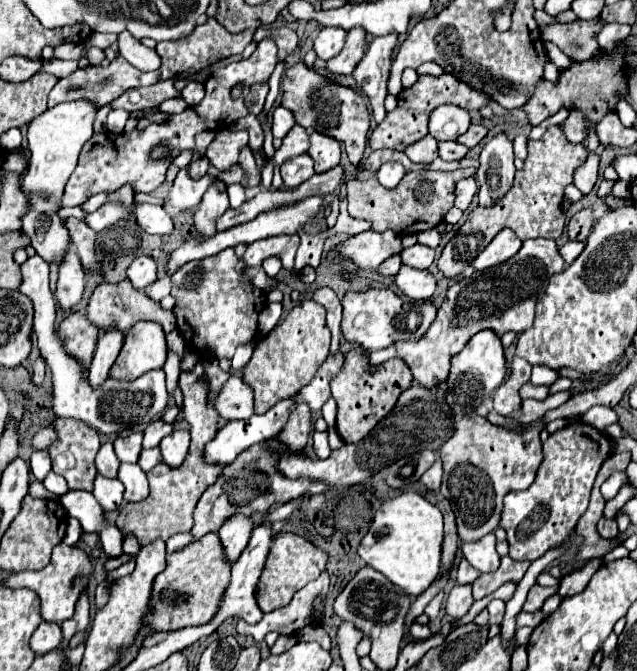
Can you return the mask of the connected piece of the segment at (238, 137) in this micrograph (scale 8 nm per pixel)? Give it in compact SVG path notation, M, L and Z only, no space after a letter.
M220 130L208 146L206 156L218 170L226 170L238 162L238 152L242 146L248 146L246 130Z

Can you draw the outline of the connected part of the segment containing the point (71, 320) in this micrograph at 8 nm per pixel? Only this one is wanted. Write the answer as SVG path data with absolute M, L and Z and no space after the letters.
M72 312L62 320L58 334L66 352L78 358L84 364L84 368L88 368L96 350L96 340L100 330L92 326L82 312Z

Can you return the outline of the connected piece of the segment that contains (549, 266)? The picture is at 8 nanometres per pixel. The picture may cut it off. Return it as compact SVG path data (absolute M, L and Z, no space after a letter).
M546 238L526 240L518 250L518 254L512 256L510 260L498 266L492 266L488 270L474 272L470 278L462 278L454 286L450 286L446 300L438 310L436 320L422 336L422 340L396 342L384 350L370 352L372 368L376 368L378 364L390 358L402 358L420 384L434 388L446 382L452 356L456 356L464 348L464 344L472 338L472 334L484 328L494 330L498 336L502 336L508 330L516 334L528 330L532 326L536 300L548 286L548 278L556 272L562 272L564 268L566 268L566 262L560 256L554 240L546 240Z

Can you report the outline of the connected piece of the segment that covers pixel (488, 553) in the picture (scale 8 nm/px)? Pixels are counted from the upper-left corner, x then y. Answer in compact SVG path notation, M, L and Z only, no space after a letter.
M486 534L482 540L474 542L474 544L462 544L462 554L464 558L480 572L494 572L500 564L500 556L494 548L496 544L496 536L494 534Z

